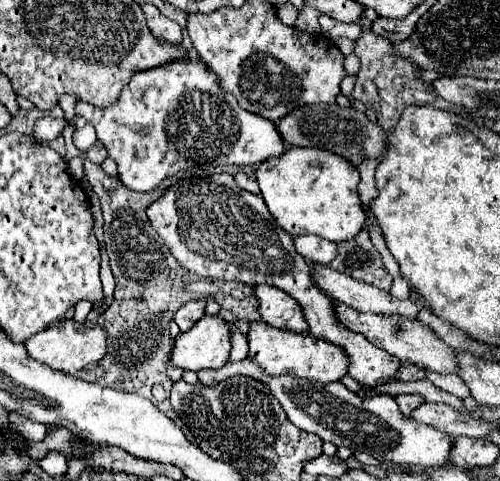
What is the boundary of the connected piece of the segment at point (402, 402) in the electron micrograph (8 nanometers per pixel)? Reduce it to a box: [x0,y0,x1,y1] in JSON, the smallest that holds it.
[395,393,423,415]

